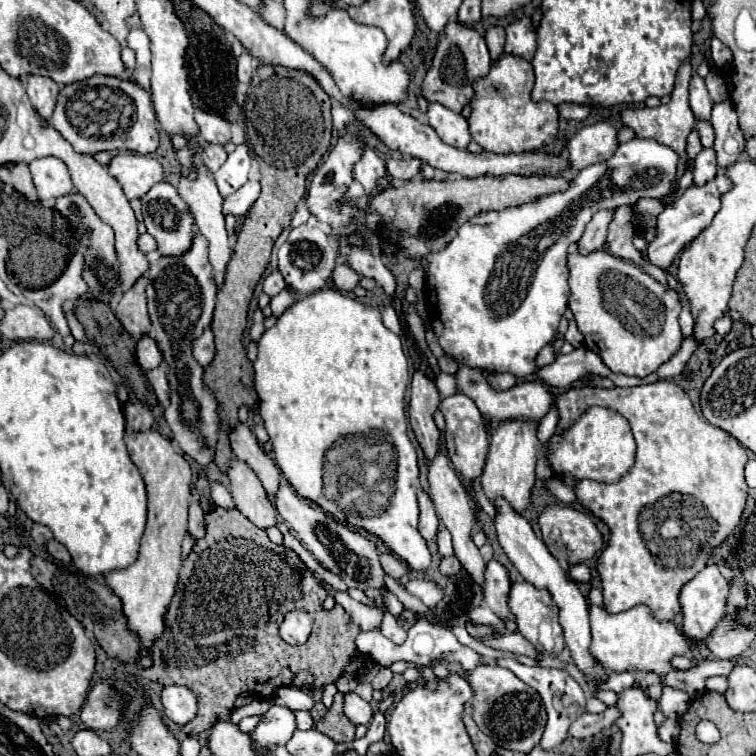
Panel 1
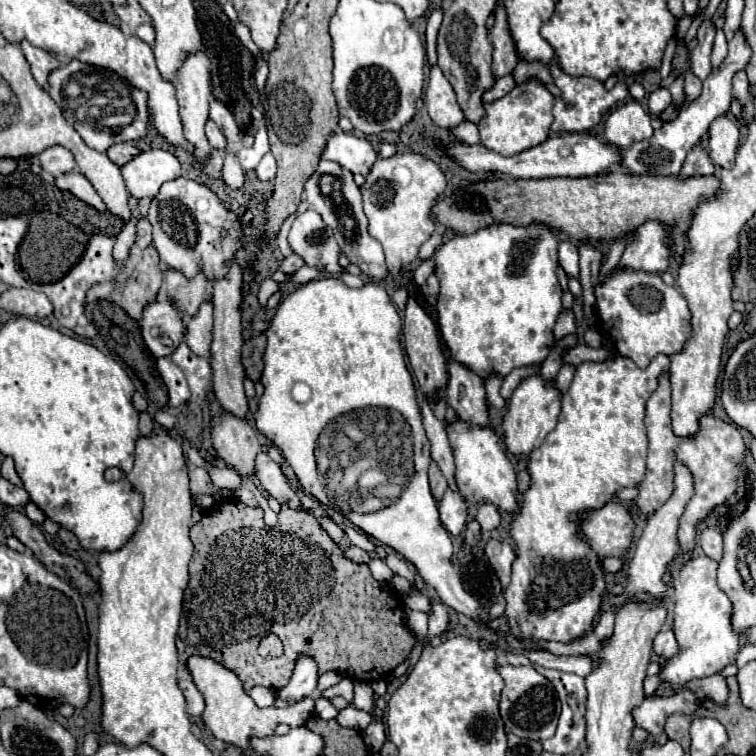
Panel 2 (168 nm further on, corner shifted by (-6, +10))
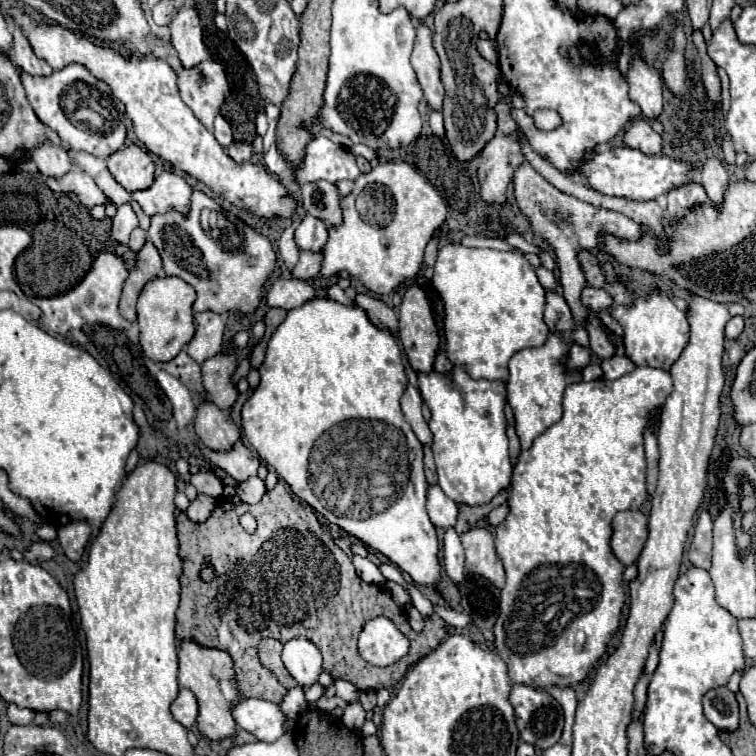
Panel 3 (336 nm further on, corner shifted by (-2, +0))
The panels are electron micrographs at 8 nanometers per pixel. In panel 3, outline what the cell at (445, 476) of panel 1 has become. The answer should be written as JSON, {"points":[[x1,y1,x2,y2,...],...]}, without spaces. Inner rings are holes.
{"points":[[408,385,404,397,402,397,402,411,404,411,404,417,406,421,410,423,412,431,416,433,416,437,420,439,422,445,428,445,432,447,434,443,434,437,430,435,430,429,428,429,428,423,424,421,422,417,422,397,420,397,420,391,412,385]]}

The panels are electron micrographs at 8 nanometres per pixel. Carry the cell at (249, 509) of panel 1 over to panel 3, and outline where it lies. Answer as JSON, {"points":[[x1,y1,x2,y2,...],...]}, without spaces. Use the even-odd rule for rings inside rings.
{"points":[[204,401,198,407,194,429,200,441,212,451,230,451,230,447,240,441,240,429,230,415,210,401]]}

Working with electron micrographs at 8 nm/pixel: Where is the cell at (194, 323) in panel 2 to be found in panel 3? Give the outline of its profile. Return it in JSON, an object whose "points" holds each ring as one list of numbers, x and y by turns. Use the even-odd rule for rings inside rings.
{"points":[[204,311,204,313,194,313,194,323,196,323,196,333,192,341,186,345,186,353,202,365,208,357,214,357,216,353,222,351,224,343,224,319,218,313]]}

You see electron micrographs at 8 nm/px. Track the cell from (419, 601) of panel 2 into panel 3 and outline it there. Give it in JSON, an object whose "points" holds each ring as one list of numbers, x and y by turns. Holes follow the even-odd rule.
{"points":[[384,563,384,565,380,565,380,571,382,571,382,575,390,581,394,581,394,583,398,583,398,585,402,585,404,589,408,587,408,583,406,583,406,579,402,577,402,571,396,567,396,565,390,565,390,563]]}

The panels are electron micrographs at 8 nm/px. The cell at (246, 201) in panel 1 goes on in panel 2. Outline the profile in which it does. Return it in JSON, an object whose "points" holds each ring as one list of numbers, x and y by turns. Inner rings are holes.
{"points":[[268,151,262,161,258,163,256,167,256,175,262,179,262,181,268,181,268,179,274,179,276,177,276,159,274,155]]}

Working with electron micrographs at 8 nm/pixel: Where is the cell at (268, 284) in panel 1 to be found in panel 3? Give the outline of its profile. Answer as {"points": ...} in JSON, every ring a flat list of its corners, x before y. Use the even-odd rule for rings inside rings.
{"points":[[300,251,300,259,298,259,296,267,292,269,292,277,304,279,304,281,312,279,320,271,320,261,322,261,322,253]]}

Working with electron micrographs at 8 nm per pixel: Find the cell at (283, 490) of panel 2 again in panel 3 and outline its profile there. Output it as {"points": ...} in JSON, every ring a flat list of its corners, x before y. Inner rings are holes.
{"points":[[236,443,232,451,210,451,206,447,202,447,204,451,204,457,210,459,216,467,222,467,228,475,232,475,238,483,246,481,248,477,254,477,258,475,258,467,260,467,260,461,258,457,254,457,254,453,244,447,242,443]]}

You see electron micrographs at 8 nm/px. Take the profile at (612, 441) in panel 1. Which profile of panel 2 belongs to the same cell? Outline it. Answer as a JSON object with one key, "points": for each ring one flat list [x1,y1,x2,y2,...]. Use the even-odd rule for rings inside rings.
{"points":[[618,355,616,361,582,363,576,367,576,375,562,397,562,413,556,429,550,431,544,443,528,457,530,487,524,491,522,505,510,523,510,537,516,541,516,561,512,565,512,581,504,591,504,615,516,639,572,643,592,631,606,593,606,573,600,557,580,533,580,523,586,511,604,507,620,489,636,487,644,479,648,449,644,429,646,401,656,391,658,377,668,371,668,367,670,359,666,355,656,355,644,371,622,355]]}

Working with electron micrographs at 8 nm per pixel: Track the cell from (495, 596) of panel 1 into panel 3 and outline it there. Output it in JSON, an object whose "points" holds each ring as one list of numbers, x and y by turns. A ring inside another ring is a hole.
{"points":[[476,527,462,533,462,545,466,551,466,569,472,573,480,573,488,581,492,581,498,589,504,587,504,567,502,559,494,551,494,537,488,529]]}

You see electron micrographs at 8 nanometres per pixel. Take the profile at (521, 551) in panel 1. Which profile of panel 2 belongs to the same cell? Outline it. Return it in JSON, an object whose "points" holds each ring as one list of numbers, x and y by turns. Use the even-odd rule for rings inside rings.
{"points":[[456,417,454,423,446,423,446,431,450,437,452,451,454,451,454,463,456,463,454,479,462,497,470,503,472,499,486,499,508,513,518,511,516,471,514,471,512,461,506,455,504,445,500,443,498,433,492,427,466,423,460,417]]}

